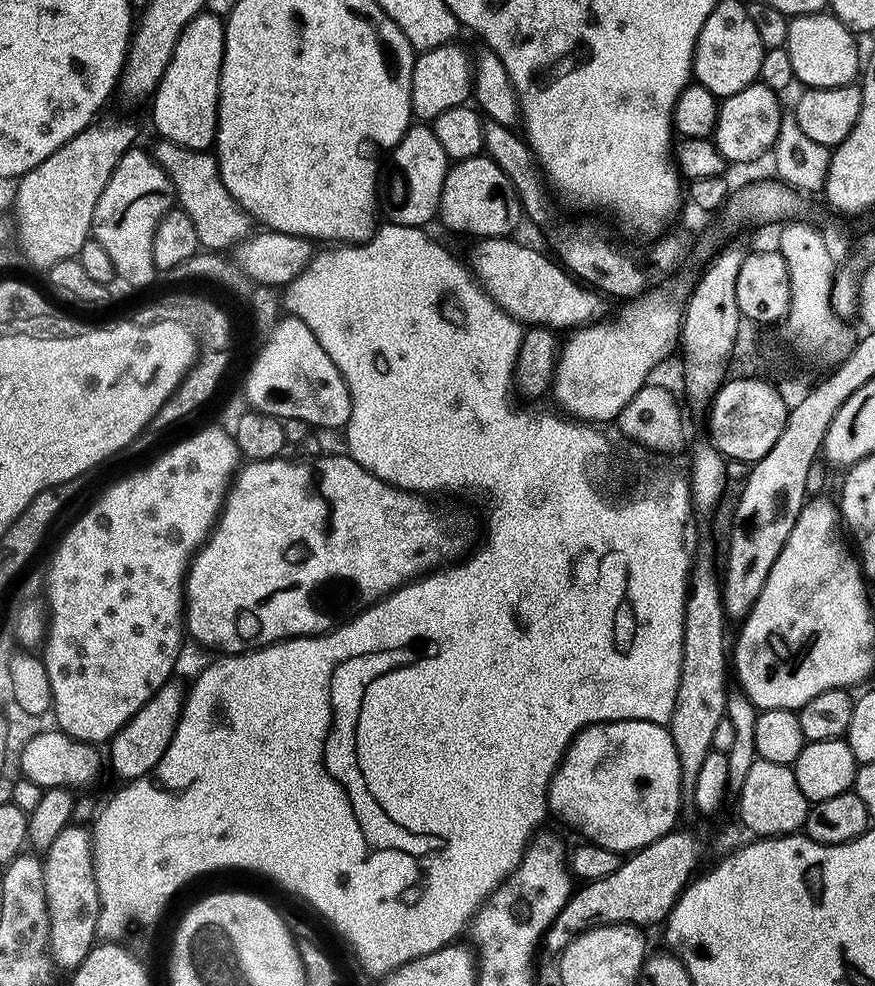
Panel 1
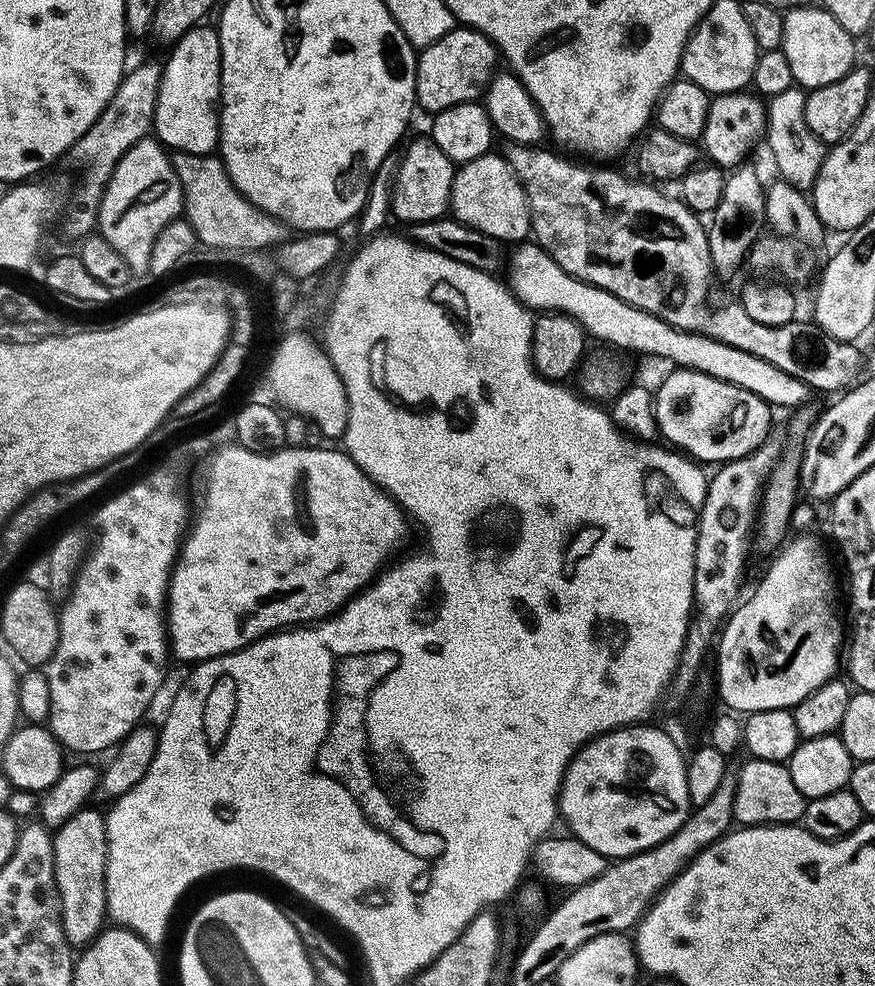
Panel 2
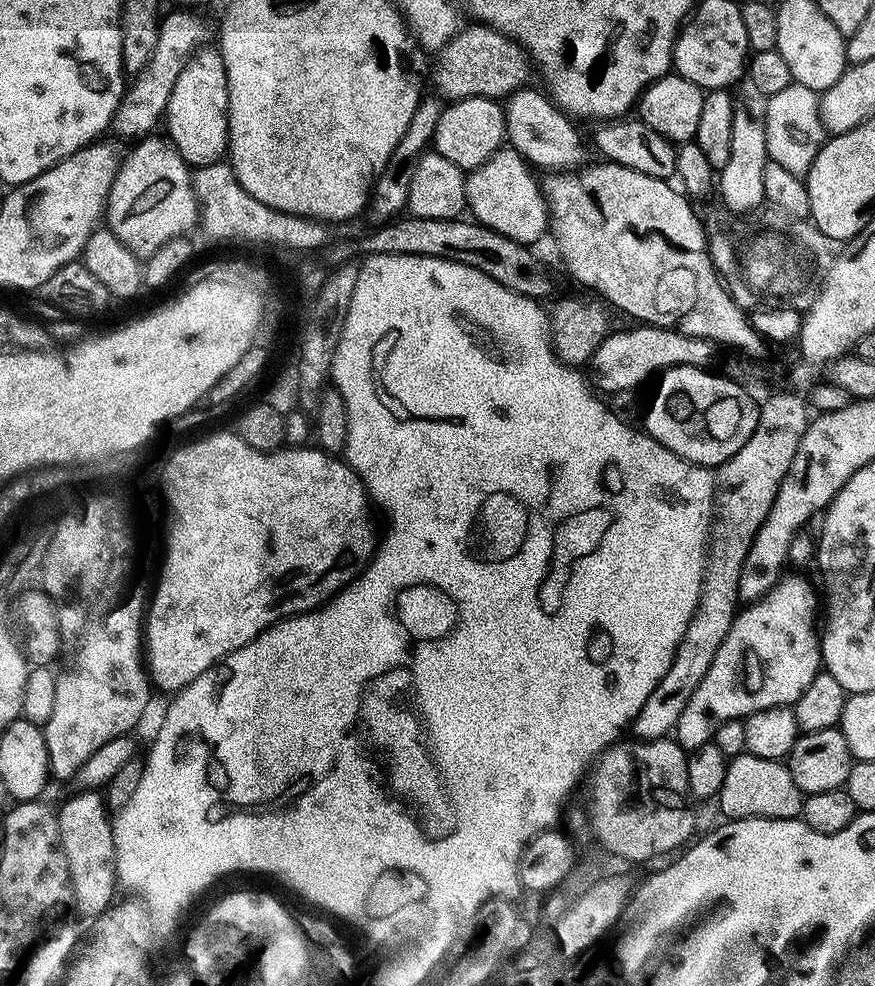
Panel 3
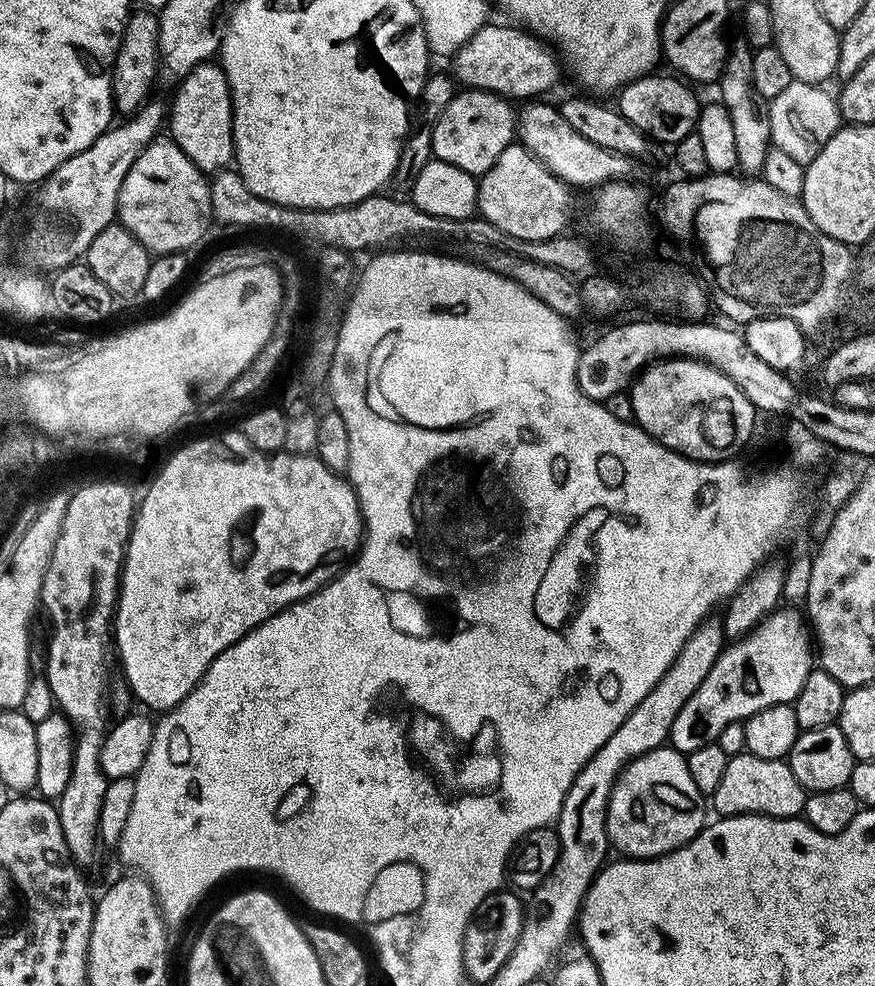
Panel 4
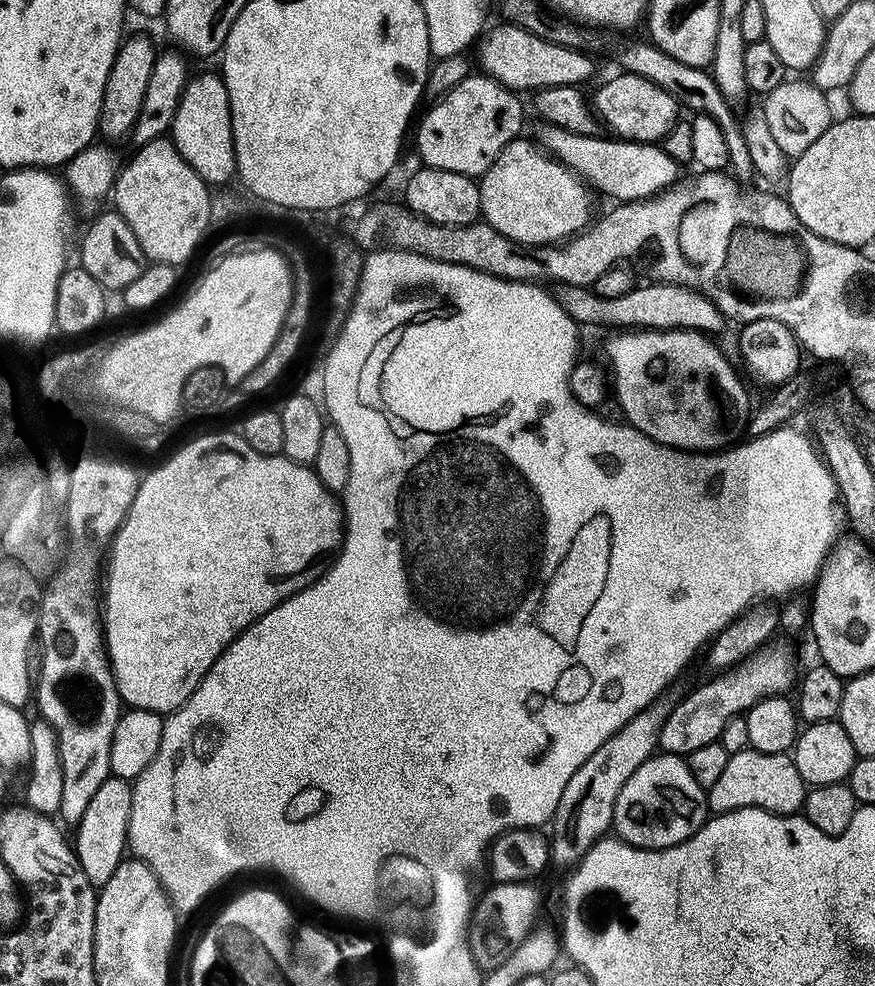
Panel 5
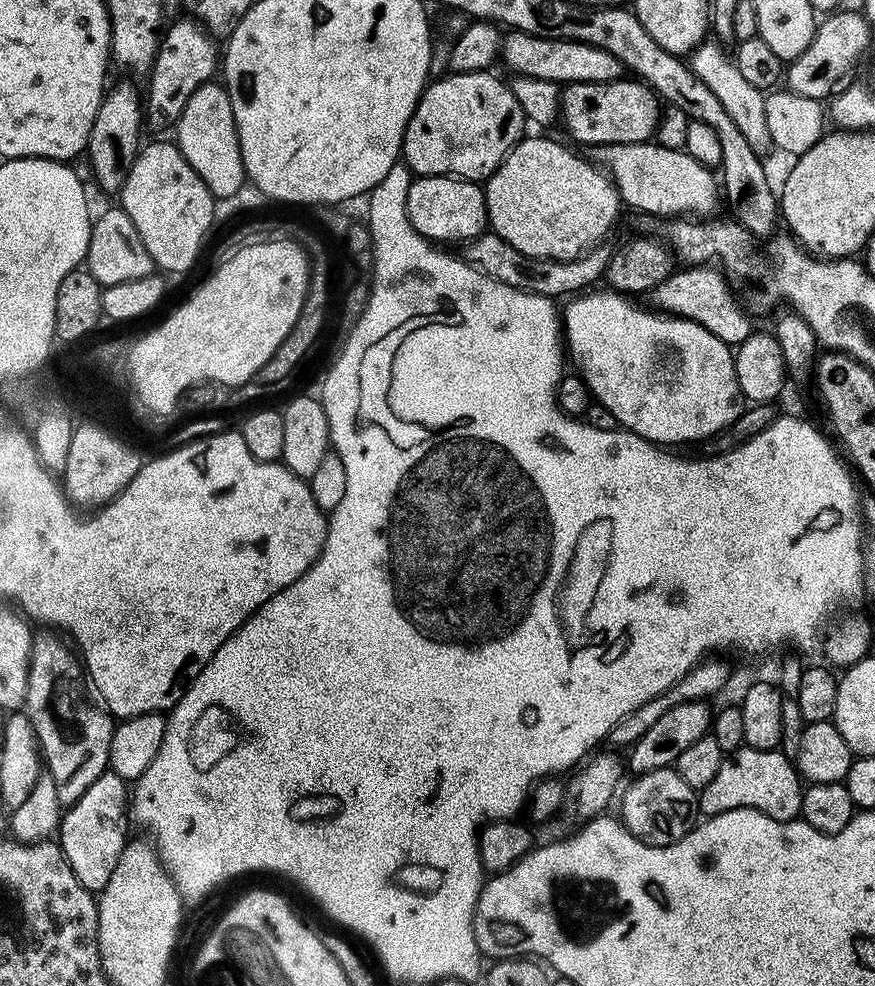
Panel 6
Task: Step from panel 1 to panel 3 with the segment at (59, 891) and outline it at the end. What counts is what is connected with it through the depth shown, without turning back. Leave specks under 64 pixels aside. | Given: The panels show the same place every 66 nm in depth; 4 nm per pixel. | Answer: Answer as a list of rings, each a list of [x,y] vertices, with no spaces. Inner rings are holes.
[[[83,790],[74,794],[57,811],[59,844],[71,878],[73,907],[81,919],[95,920],[111,907],[114,890],[118,888],[112,823],[107,803],[99,791]]]

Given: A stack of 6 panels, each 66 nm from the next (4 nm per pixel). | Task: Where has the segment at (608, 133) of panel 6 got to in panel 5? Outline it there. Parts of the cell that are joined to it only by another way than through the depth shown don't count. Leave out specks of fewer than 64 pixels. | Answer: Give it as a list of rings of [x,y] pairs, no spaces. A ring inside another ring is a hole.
[[[633,72],[619,74],[608,80],[593,96],[590,96],[590,107],[596,114],[597,121],[609,128],[613,137],[622,140],[635,140],[638,144],[656,144],[663,141],[678,121],[677,100],[662,86],[654,86],[646,78],[636,76]]]

